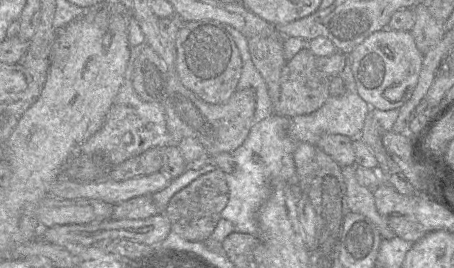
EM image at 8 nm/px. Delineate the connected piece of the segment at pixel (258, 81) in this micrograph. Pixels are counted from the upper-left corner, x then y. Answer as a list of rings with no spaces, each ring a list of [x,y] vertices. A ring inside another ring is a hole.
[[[226,24],[226,29],[234,39],[242,59],[242,73],[237,90],[250,88],[255,92],[256,105],[253,120],[257,123],[252,125],[243,144],[231,153],[235,161],[235,169],[232,173],[226,174],[229,199],[221,212],[221,219],[211,235],[212,239],[221,243],[234,231],[259,237],[257,214],[271,194],[273,179],[296,182],[296,169],[293,160],[296,142],[288,136],[288,119],[274,114],[267,84],[252,61],[247,38],[230,25]]]

